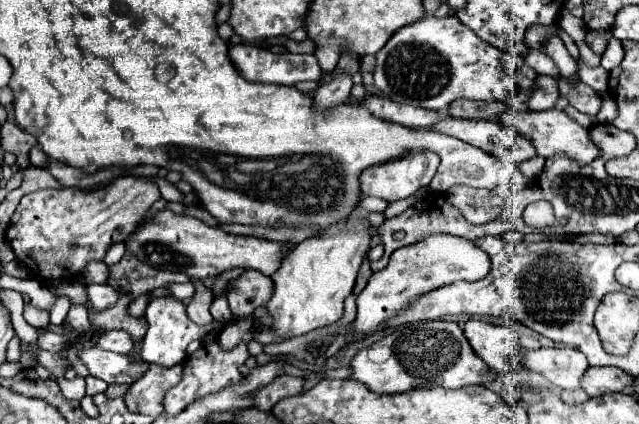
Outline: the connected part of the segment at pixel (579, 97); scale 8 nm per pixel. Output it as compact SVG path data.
M559 78L559 88L561 88L561 96L565 96L571 102L571 106L575 106L579 112L589 114L589 116L595 116L599 112L599 106L601 106L599 94L593 92L583 82L571 88L565 78Z

